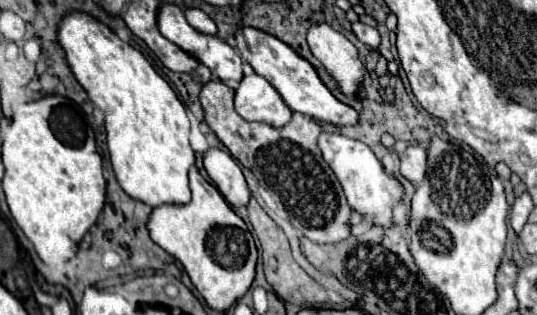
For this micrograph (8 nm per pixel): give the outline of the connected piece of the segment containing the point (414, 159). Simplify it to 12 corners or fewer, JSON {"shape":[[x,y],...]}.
{"shape":[[409,145],[401,157],[401,177],[415,187],[425,179],[427,149]]}

